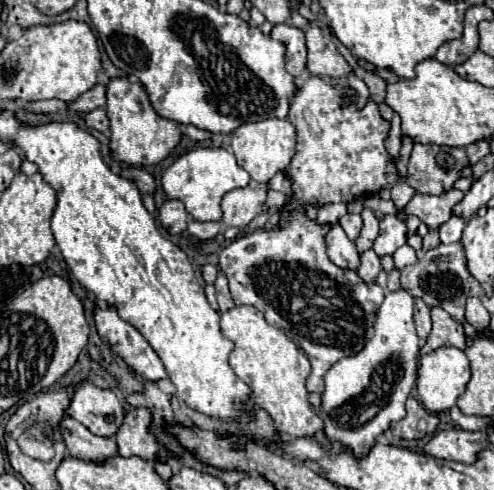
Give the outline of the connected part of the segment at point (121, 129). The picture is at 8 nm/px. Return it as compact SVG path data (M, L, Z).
M127 77L111 79L107 85L107 115L111 119L111 151L113 159L129 163L129 165L155 165L161 163L181 141L179 123L163 119L155 113L149 103L149 95L143 85L131 83Z

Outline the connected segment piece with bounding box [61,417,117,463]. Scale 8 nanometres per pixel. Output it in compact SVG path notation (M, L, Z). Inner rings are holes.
M65 417L61 421L61 431L67 443L67 453L73 455L75 459L103 463L109 457L117 455L115 439L101 439L71 417Z

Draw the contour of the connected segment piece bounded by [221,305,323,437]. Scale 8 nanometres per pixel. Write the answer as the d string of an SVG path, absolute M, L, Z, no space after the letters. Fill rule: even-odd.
M239 305L239 307L233 307L225 313L221 313L221 331L227 339L231 339L235 343L231 357L229 357L229 365L233 367L235 375L253 389L253 395L251 395L247 407L255 407L255 405L263 407L273 417L277 429L289 437L313 437L317 431L323 429L323 419L311 407L309 393L305 389L305 381L311 373L311 363L309 363L307 355L281 329L269 325L265 321L263 313L257 311L255 307Z

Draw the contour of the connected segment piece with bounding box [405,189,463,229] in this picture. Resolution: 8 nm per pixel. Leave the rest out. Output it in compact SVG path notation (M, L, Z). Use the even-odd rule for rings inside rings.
M451 189L445 195L415 195L405 207L407 213L417 215L429 229L439 229L449 217L453 217L453 207L463 199L463 191Z

